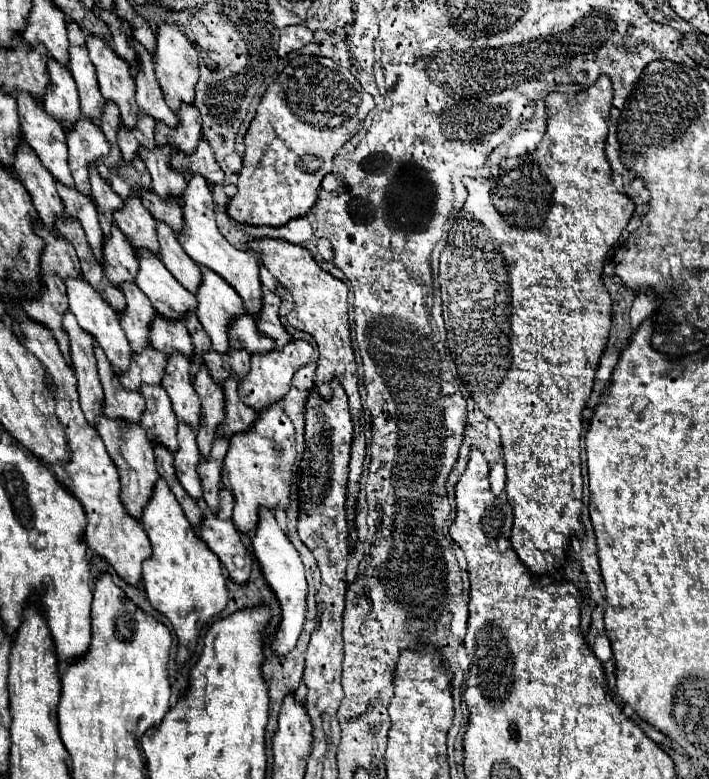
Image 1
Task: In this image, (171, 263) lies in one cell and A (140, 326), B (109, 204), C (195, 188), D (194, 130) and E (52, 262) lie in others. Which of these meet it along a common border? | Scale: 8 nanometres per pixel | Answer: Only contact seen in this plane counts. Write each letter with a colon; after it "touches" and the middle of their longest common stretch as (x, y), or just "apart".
A: apart
B: apart
C: touches (186, 252)
D: apart
E: apart

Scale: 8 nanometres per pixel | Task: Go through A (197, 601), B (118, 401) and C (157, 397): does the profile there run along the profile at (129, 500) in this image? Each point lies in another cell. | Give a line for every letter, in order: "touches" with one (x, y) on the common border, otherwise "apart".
A: touches (149, 499)
B: touches (119, 420)
C: touches (146, 434)

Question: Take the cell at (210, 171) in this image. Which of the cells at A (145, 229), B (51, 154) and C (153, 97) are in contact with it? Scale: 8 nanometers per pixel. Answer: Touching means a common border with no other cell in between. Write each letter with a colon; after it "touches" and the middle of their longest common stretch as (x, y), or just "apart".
A: apart
B: apart
C: apart

